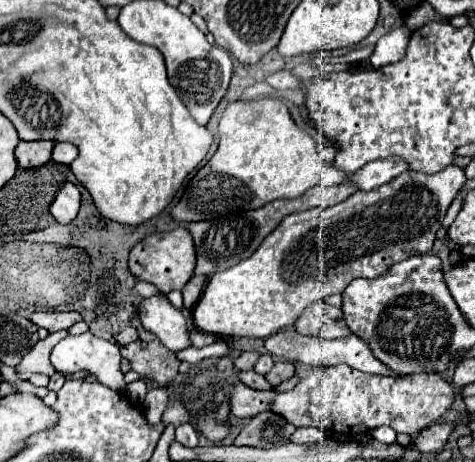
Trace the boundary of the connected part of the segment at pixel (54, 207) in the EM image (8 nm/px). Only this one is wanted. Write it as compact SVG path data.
M64 183L54 203L50 205L50 213L58 223L70 223L80 209L80 189L74 183Z

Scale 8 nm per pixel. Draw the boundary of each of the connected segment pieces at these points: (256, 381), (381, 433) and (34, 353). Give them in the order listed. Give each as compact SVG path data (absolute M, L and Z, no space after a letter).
M240 371L238 373L238 379L248 385L250 389L260 389L260 391L268 391L272 389L272 385L264 379L264 375L258 375L256 371Z
M378 427L378 429L374 429L372 437L378 439L380 443L394 443L396 441L396 433L390 427Z
M63 329L49 334L48 337L42 339L42 341L38 341L38 343L34 345L34 349L30 349L30 353L26 353L26 357L22 357L20 365L16 367L18 373L20 373L20 377L22 377L22 379L28 379L32 373L54 375L56 369L52 367L52 363L50 363L50 359L48 359L48 357L50 357L50 351L52 351L52 347L54 347L58 341L62 340L68 334L68 329Z

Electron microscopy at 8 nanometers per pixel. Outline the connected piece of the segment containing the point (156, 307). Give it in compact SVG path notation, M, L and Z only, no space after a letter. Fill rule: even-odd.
M152 295L140 303L138 309L142 327L162 341L170 351L182 351L190 347L188 327L184 315L174 309L166 295Z

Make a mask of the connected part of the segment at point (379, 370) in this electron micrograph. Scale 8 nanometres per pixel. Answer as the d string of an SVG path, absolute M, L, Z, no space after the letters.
M282 331L282 333L276 333L274 337L266 339L266 351L270 355L278 355L278 357L284 357L294 363L306 363L306 365L316 365L316 367L336 367L336 365L344 363L362 373L400 377L396 373L390 373L390 369L386 369L386 365L382 365L382 361L378 361L370 353L370 347L360 337L354 337L354 335L348 335L342 339L324 339L324 337L304 337L296 331Z

